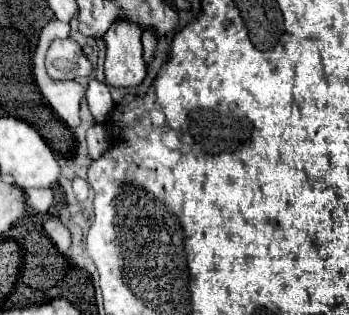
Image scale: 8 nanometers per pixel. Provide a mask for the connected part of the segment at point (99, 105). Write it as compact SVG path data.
M91 79L87 85L87 105L97 123L107 123L107 117L111 115L111 109L115 109L117 103L113 101L109 87L105 83Z

